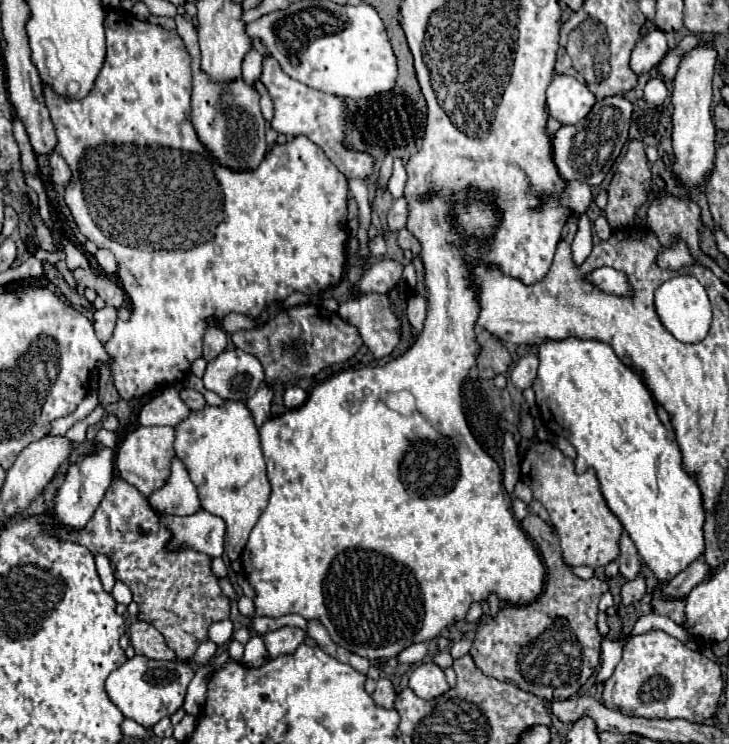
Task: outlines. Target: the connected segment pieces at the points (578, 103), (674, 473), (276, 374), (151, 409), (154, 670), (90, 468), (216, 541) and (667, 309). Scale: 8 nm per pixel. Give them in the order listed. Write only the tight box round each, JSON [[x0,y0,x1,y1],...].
[[547,74,595,124],[531,336,705,580],[233,304,363,384],[137,388,189,426],[107,656,193,728],[51,448,113,528],[157,510,225,558],[655,276,711,342]]

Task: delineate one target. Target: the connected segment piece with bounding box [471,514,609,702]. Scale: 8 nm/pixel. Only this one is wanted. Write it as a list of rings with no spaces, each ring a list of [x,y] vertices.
[[[529,514],[523,522],[521,528],[527,532],[527,536],[539,546],[541,556],[547,566],[547,582],[543,594],[525,606],[505,606],[499,610],[499,614],[485,626],[479,628],[471,656],[477,664],[477,668],[495,680],[509,682],[513,686],[519,686],[525,692],[531,692],[543,700],[567,700],[571,694],[575,694],[587,680],[589,676],[597,670],[601,664],[601,636],[597,632],[597,604],[601,596],[609,590],[605,580],[591,578],[591,580],[581,580],[577,578],[571,568],[563,562],[561,556],[561,546],[559,538],[553,532],[551,524],[541,520],[539,516]]]

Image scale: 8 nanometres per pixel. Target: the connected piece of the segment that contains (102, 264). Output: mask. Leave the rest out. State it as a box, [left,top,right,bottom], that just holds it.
[95,250,117,276]

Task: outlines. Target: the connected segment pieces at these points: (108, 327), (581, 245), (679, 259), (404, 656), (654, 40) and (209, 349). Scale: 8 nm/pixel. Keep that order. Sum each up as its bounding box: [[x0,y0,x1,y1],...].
[[93,306,117,343],[571,214,593,264],[659,242,693,270],[397,644,427,664],[631,30,667,72],[205,326,227,362]]

